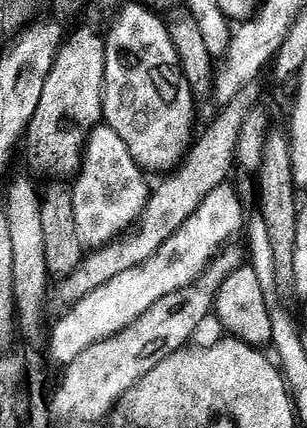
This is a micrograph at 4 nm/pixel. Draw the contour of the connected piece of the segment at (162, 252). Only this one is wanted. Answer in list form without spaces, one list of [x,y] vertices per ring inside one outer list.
[[[224,184],[213,192],[209,192],[209,196],[205,196],[205,200],[199,205],[197,212],[193,212],[193,216],[189,216],[186,224],[173,236],[169,236],[169,240],[165,240],[165,244],[161,244],[161,248],[152,258],[146,258],[145,261],[136,264],[127,271],[113,276],[111,281],[105,283],[104,286],[97,287],[95,291],[90,291],[88,295],[76,301],[70,307],[72,308],[71,312],[56,324],[55,331],[52,334],[50,331],[50,357],[56,363],[61,358],[77,360],[77,356],[81,356],[81,352],[85,352],[85,348],[98,347],[100,342],[106,338],[111,338],[112,335],[124,330],[133,320],[140,318],[157,300],[161,300],[185,286],[190,286],[202,274],[219,250],[232,239],[230,237],[238,232],[239,225],[243,222],[243,210],[239,207],[239,198],[229,187],[230,185]]]

